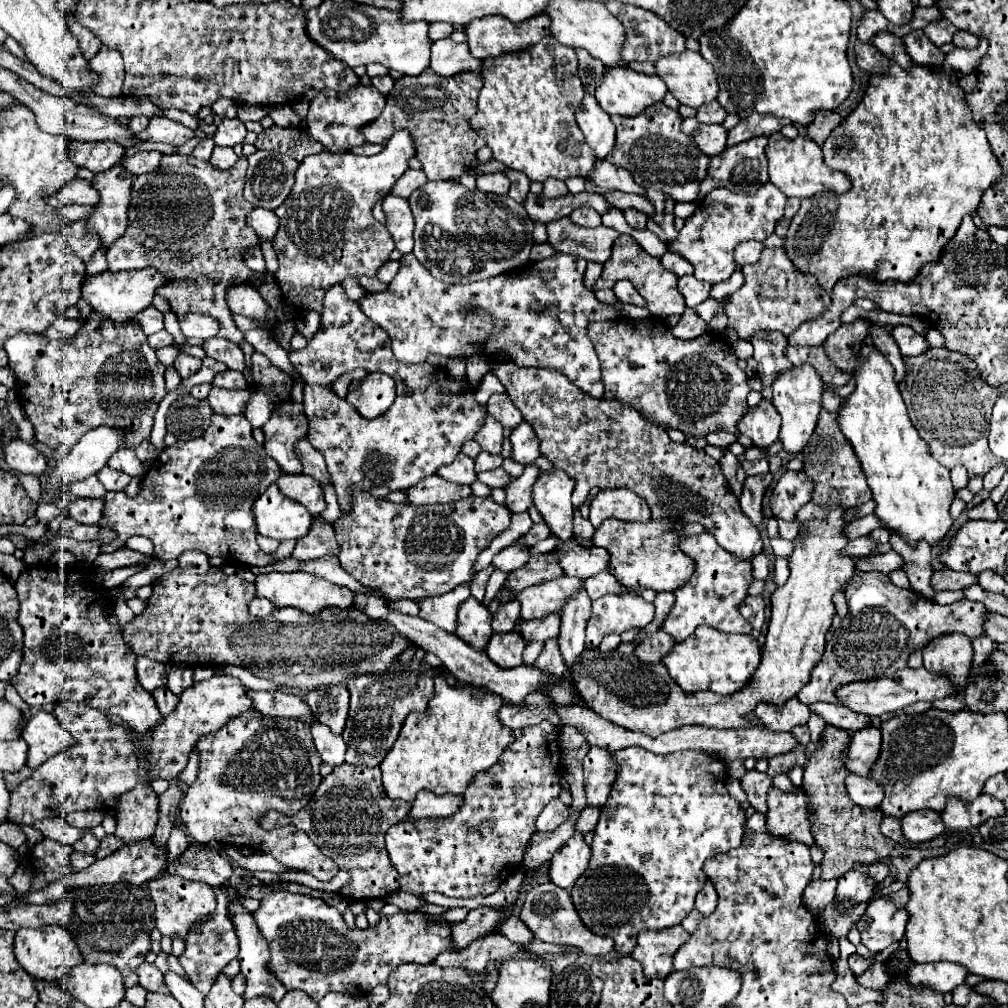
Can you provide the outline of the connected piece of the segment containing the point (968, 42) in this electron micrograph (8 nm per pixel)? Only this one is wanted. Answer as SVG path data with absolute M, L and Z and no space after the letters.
M960 30L960 32L954 36L954 46L956 46L956 48L964 48L964 50L974 50L974 48L978 48L978 36Z

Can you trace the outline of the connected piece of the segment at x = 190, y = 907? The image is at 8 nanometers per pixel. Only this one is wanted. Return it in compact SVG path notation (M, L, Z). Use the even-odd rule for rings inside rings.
M162 872L160 876L156 876L156 880L152 880L148 884L148 890L156 904L156 914L154 914L156 928L166 936L184 938L194 922L206 920L206 916L210 912L214 912L214 908L216 908L216 894L214 894L212 886L200 884L200 882L190 882L190 880L184 880L182 876L172 876L170 872Z

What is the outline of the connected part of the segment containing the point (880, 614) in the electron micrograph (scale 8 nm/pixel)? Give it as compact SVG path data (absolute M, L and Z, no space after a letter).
M880 572L856 574L846 586L846 600L849 606L848 616L840 622L840 628L836 628L834 632L834 638L826 644L824 658L814 668L810 682L798 692L798 700L806 706L814 702L840 704L836 700L836 688L852 682L892 676L896 670L906 668L910 652L922 650L930 640L940 634L960 632L970 638L984 634L984 604L960 600L950 606L940 606L928 598L916 600L916 604L912 604L912 592L894 586L892 580Z

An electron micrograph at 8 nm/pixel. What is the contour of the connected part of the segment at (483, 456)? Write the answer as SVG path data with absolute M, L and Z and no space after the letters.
M480 452L474 462L476 462L476 472L484 472L484 470L498 468L502 464L502 456L494 456L494 454L488 454L488 452Z

